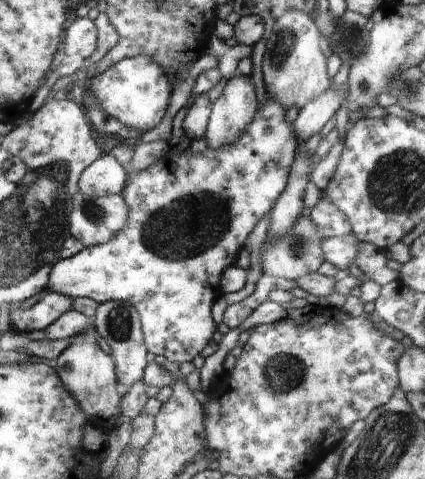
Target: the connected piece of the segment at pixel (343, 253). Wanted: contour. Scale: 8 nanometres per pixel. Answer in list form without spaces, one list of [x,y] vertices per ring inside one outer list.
[[[353,232],[346,237],[321,238],[319,244],[324,260],[339,268],[341,274],[347,272],[349,265],[355,264],[354,259],[358,255],[360,242]]]

